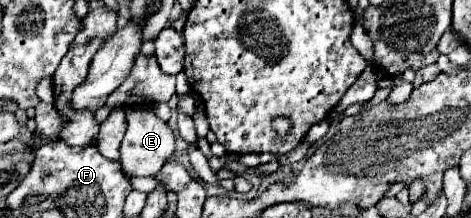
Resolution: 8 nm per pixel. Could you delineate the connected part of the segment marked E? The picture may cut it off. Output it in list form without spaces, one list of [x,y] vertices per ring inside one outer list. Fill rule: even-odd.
[[[130,107],[126,111],[128,129],[120,145],[120,163],[126,177],[156,177],[162,165],[172,157],[174,153],[174,135],[172,129],[160,121],[152,109],[136,109]]]

